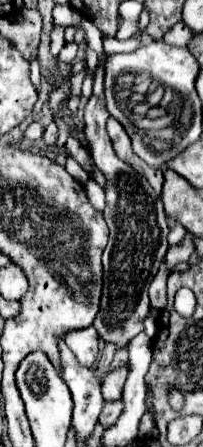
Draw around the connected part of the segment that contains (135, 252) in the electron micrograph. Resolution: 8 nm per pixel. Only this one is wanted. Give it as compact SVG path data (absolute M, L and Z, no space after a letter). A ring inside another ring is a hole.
M99 61L95 71L95 85L93 95L85 105L85 133L91 143L91 155L101 169L101 173L107 177L107 207L103 211L107 227L109 227L109 243L103 253L103 297L101 297L101 309L93 323L101 339L107 343L113 341L117 347L125 347L131 337L143 331L143 319L149 313L149 297L147 287L151 285L153 277L159 271L161 261L165 259L165 253L169 249L167 235L169 225L167 217L163 213L161 197L153 191L149 181L133 171L125 161L121 161L111 145L111 139L105 131L105 123L109 119L109 113L105 109L105 93L103 93L103 79L105 79L103 61Z

